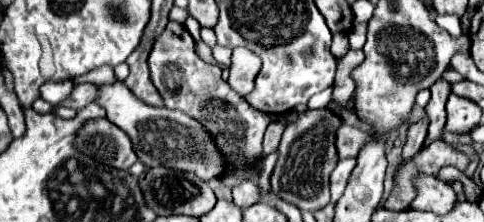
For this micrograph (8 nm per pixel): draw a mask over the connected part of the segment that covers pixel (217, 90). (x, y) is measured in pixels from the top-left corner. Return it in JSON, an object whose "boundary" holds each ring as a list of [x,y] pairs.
{"boundary":[[[169,22],[163,34],[157,36],[149,54],[149,70],[151,82],[159,90],[165,106],[171,110],[181,110],[201,122],[219,148],[225,160],[225,172],[219,176],[219,182],[227,188],[235,188],[247,180],[253,180],[263,156],[263,132],[273,118],[265,112],[253,110],[233,88],[229,88],[229,84],[221,78],[221,68],[203,62],[195,54],[191,34],[177,22]]]}

